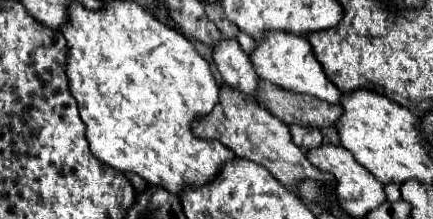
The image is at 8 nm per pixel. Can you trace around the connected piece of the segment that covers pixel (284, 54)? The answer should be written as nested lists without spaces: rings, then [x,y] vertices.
[[[269,32],[269,36],[257,44],[255,52],[249,56],[257,74],[295,94],[309,94],[317,100],[329,102],[329,104],[339,104],[341,102],[341,92],[337,92],[337,86],[325,76],[319,60],[313,56],[313,48],[309,44],[307,38],[303,36],[293,36],[293,34],[285,34],[285,32]]]

